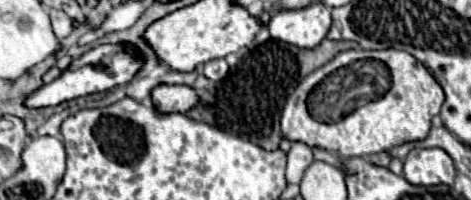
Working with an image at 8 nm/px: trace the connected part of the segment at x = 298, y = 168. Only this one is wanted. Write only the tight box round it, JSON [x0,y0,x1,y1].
[286,141,314,183]

